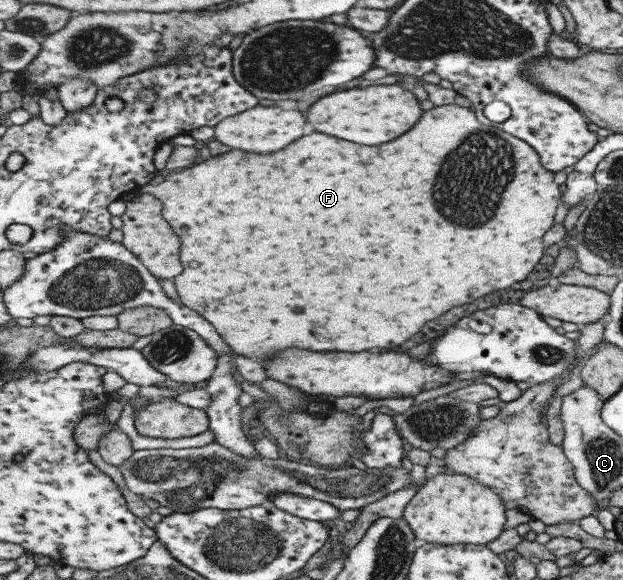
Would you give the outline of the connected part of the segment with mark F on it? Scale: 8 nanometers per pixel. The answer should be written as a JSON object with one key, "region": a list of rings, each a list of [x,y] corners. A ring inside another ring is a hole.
{"region":[[[446,104],[445,106],[434,106],[432,109],[427,110],[423,116],[421,116],[421,122],[417,126],[413,126],[413,130],[409,130],[409,134],[403,134],[401,138],[385,144],[385,146],[359,146],[359,144],[353,144],[353,142],[345,142],[341,138],[335,138],[335,136],[327,136],[327,134],[321,134],[321,132],[315,132],[311,136],[305,136],[301,138],[301,142],[293,142],[293,146],[277,152],[277,154],[249,154],[249,152],[241,152],[241,150],[233,150],[233,152],[227,152],[227,154],[221,154],[217,158],[211,158],[211,160],[203,161],[203,164],[193,165],[193,168],[187,167],[187,170],[180,172],[171,173],[168,169],[159,171],[160,174],[164,175],[164,181],[157,185],[146,185],[141,190],[147,193],[153,193],[157,198],[161,199],[164,203],[164,216],[165,220],[177,230],[181,242],[183,242],[183,252],[181,252],[181,262],[185,266],[185,272],[181,274],[181,278],[175,277],[173,282],[175,284],[179,298],[183,300],[185,306],[197,310],[203,318],[207,318],[209,322],[213,322],[213,326],[219,330],[219,334],[227,340],[227,344],[233,346],[235,353],[246,356],[247,358],[261,358],[265,360],[267,356],[275,354],[275,352],[281,352],[285,348],[305,348],[305,350],[315,350],[315,352],[331,352],[331,350],[371,350],[371,348],[391,348],[391,346],[399,346],[403,342],[407,342],[411,336],[415,336],[417,332],[421,332],[421,328],[429,322],[429,320],[435,320],[439,318],[441,314],[449,312],[451,308],[457,306],[463,306],[463,304],[469,304],[469,302],[475,302],[477,298],[481,296],[487,296],[495,290],[503,290],[503,288],[509,288],[513,286],[513,282],[519,282],[524,280],[529,273],[532,272],[533,268],[539,267],[541,256],[543,256],[543,244],[541,244],[541,238],[544,238],[543,232],[548,232],[553,226],[553,212],[557,208],[557,202],[559,202],[559,188],[557,184],[553,182],[553,171],[549,171],[540,162],[540,155],[530,147],[528,143],[523,142],[521,139],[515,138],[512,134],[505,132],[501,127],[492,127],[491,125],[483,124],[476,111],[472,108],[458,106],[457,104]],[[395,286],[405,286],[405,290],[413,290],[415,292],[389,292],[389,290],[399,290]],[[387,302],[393,302],[397,308],[377,308],[377,306],[389,306]]]}

